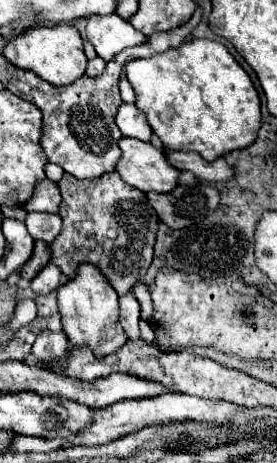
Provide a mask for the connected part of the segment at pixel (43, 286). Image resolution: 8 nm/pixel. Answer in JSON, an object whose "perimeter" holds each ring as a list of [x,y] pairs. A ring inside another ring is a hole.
{"perimeter":[[[48,263],[48,265],[30,281],[30,289],[32,289],[36,295],[48,295],[48,293],[52,293],[54,289],[60,287],[60,279],[62,279],[60,269],[56,269],[56,265]]]}

